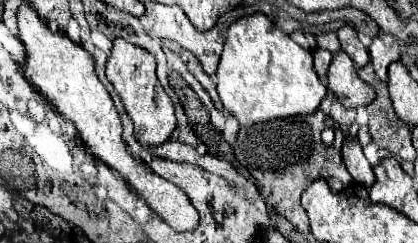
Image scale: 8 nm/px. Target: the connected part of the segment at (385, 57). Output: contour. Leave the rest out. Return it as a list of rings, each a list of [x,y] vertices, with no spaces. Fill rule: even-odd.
[[[377,37],[371,41],[371,45],[369,45],[369,57],[371,57],[373,69],[375,69],[375,73],[379,75],[381,81],[387,81],[387,67],[389,67],[391,61],[399,59],[399,53],[401,53],[399,41],[395,41],[393,45],[385,45]]]

